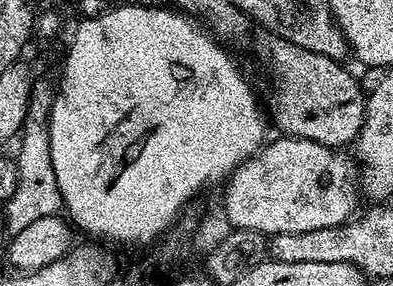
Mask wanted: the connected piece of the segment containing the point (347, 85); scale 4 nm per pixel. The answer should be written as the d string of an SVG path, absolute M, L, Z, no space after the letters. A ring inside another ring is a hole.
M265 30L255 34L254 52L259 62L266 64L266 76L271 80L268 112L279 133L308 138L339 150L353 145L366 121L367 93L345 63L304 50L304 46L296 46Z

